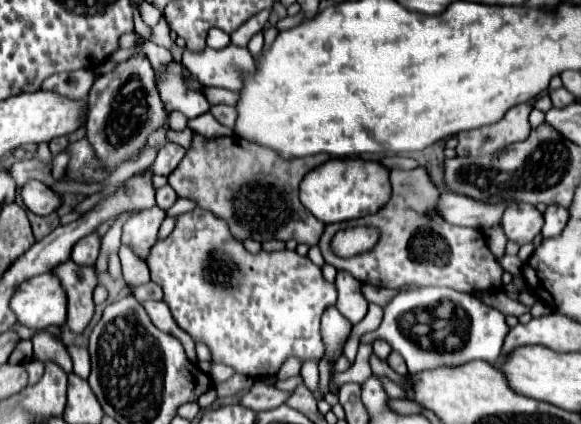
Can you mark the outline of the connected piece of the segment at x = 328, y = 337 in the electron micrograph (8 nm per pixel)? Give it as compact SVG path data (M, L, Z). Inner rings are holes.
M331 306L323 318L321 318L321 334L323 334L323 342L325 342L325 354L331 356L333 360L339 358L341 354L341 344L343 340L349 336L351 332L351 324L349 320L345 320L345 316L341 316L341 312Z

